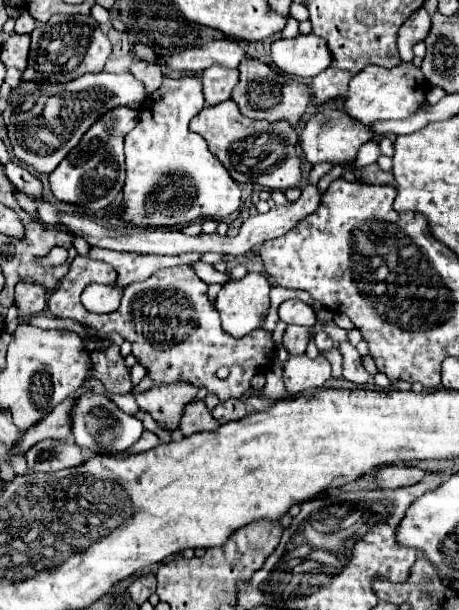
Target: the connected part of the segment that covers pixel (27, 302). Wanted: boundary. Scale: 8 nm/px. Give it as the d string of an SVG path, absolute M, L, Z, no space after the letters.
M18 283L16 305L18 305L19 321L27 323L30 317L34 317L46 307L46 291L42 291L38 285Z

